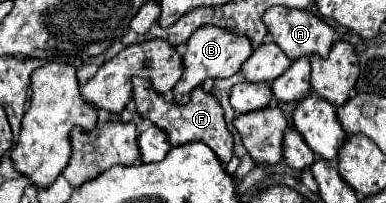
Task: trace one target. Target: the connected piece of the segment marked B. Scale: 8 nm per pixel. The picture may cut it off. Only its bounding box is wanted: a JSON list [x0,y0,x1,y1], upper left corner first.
[174,25,252,103]

